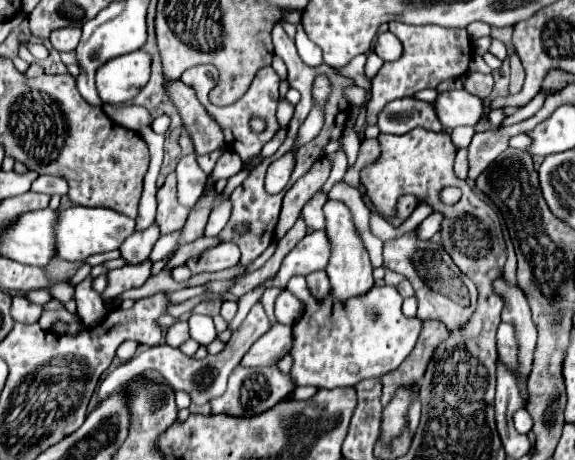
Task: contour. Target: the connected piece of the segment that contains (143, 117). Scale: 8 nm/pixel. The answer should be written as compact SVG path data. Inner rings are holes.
M104 105L104 111L106 111L108 117L112 117L112 121L134 131L142 127L151 127L154 120L149 111L136 105L118 109Z

